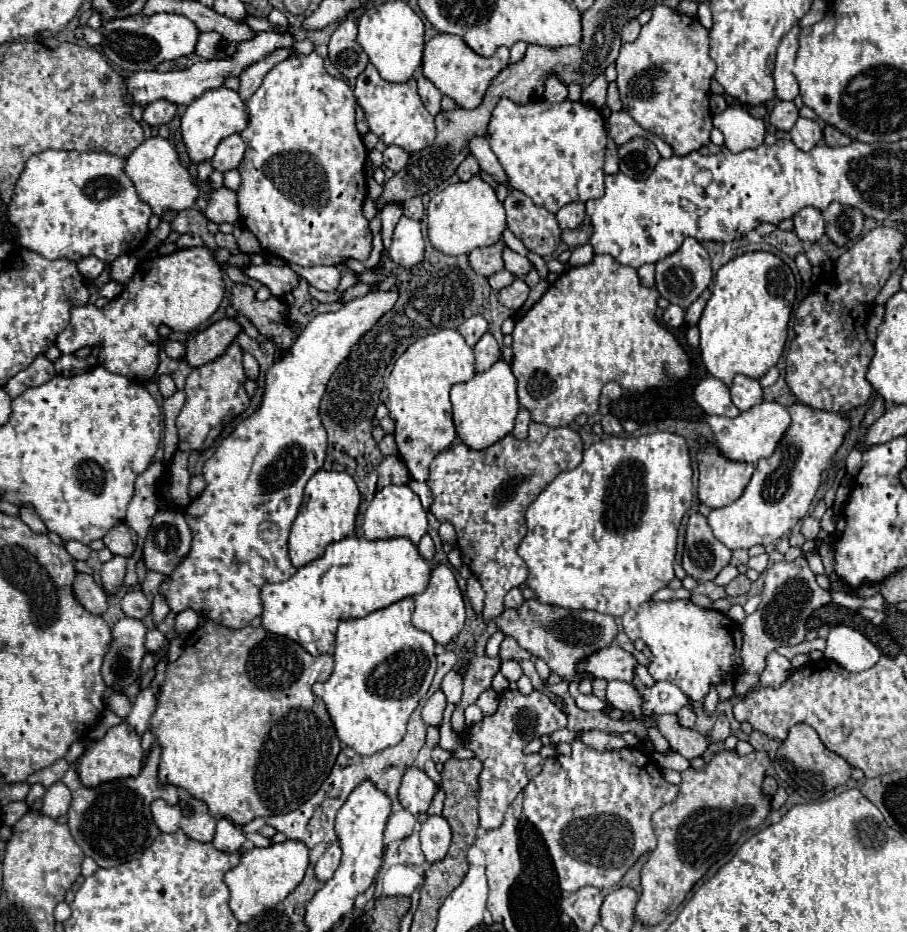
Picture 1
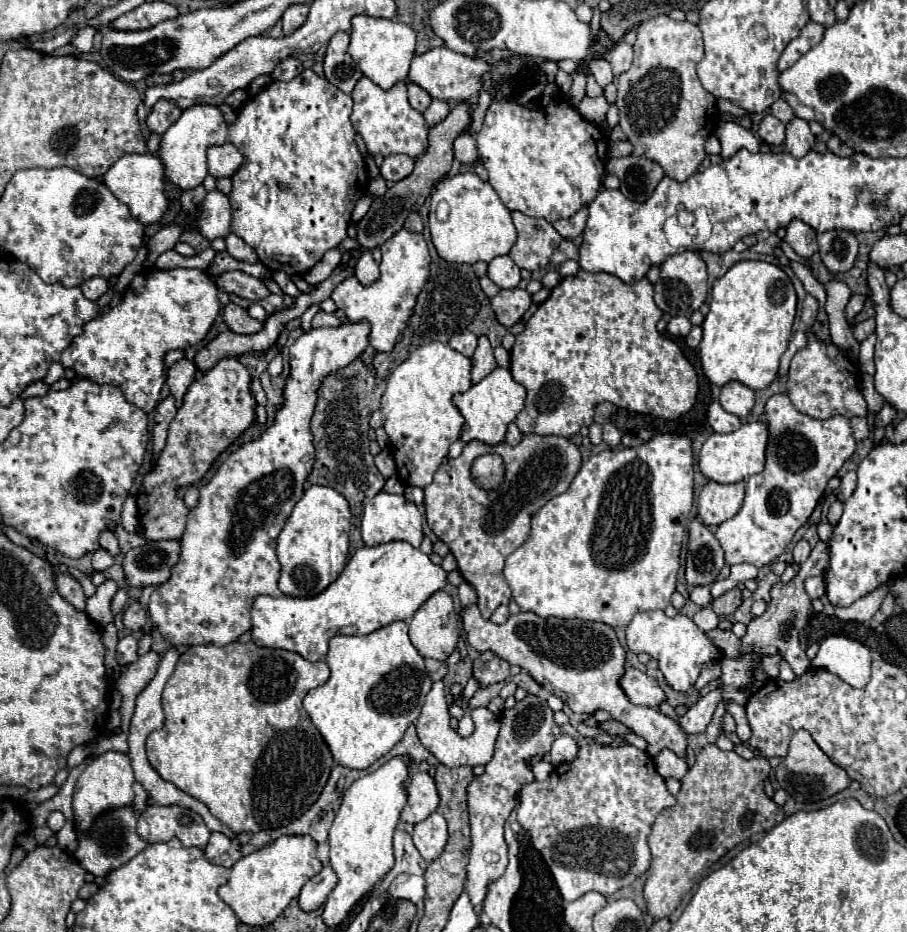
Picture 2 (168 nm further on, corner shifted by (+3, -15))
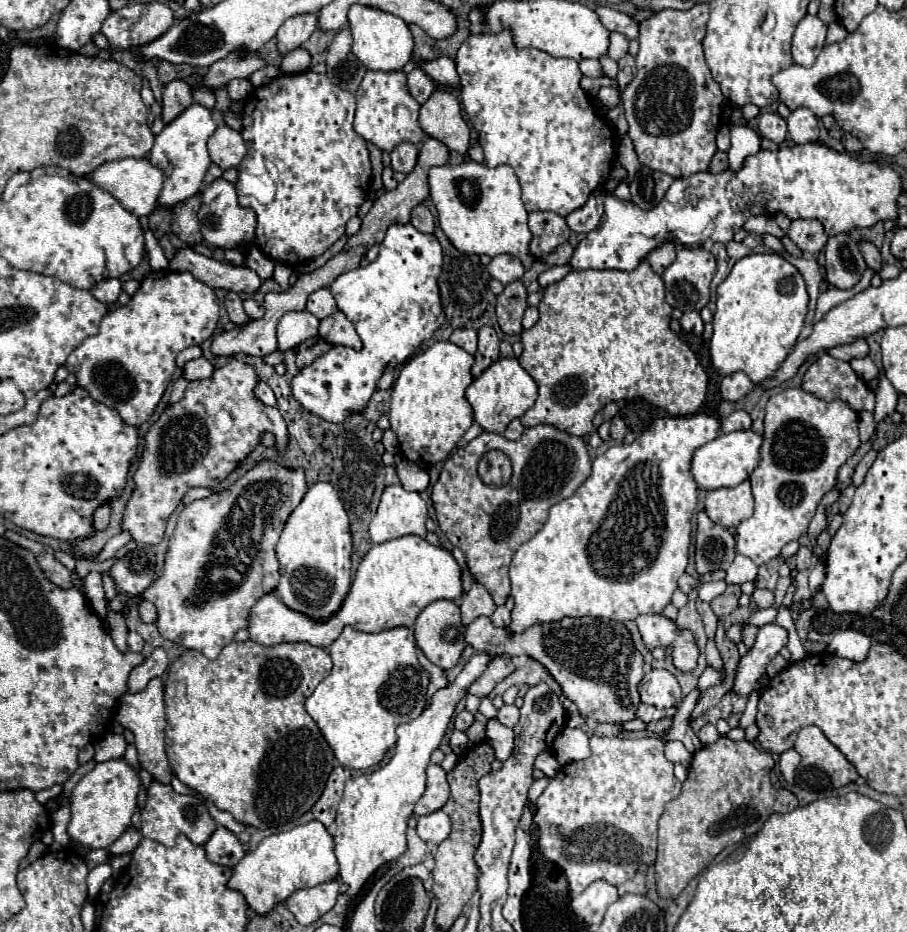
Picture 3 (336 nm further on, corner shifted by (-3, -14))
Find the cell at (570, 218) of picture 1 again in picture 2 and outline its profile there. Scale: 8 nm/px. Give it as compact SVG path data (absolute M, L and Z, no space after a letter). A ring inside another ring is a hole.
M583 205L573 217L569 217L569 219L561 219L561 221L555 221L553 227L561 233L561 237L565 237L565 239L573 239L573 237L577 237L577 235L583 233L585 223L587 223L587 215L589 215L587 205Z

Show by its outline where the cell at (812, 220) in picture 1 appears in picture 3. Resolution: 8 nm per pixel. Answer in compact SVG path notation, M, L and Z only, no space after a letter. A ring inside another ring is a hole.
M793 220L787 236L809 256L819 254L829 238L819 220Z

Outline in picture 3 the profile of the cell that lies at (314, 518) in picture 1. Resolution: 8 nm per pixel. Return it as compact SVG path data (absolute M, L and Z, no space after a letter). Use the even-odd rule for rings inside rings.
M315 482L301 504L291 512L277 544L277 560L281 564L279 598L297 612L325 620L339 610L351 586L351 554L353 538L349 516L343 508L339 492L329 482Z

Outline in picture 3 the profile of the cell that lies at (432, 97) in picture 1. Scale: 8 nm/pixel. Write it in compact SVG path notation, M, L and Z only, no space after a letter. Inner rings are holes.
M413 70L409 76L407 76L407 86L409 86L409 92L411 96L419 102L419 104L425 104L427 98L433 94L435 86L433 82L421 72L421 70Z

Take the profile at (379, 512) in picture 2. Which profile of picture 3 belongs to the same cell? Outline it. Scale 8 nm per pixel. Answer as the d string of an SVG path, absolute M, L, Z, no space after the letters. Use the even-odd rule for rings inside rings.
M387 486L381 496L377 514L369 524L369 534L373 544L381 544L407 534L425 538L427 519L427 504L417 492L407 492L401 486Z

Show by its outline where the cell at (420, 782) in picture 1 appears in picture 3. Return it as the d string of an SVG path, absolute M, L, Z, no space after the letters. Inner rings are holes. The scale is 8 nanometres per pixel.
M429 764L427 768L427 790L421 796L421 800L413 808L413 816L425 816L431 812L437 812L445 806L449 800L449 784L445 778L445 772L437 764Z

